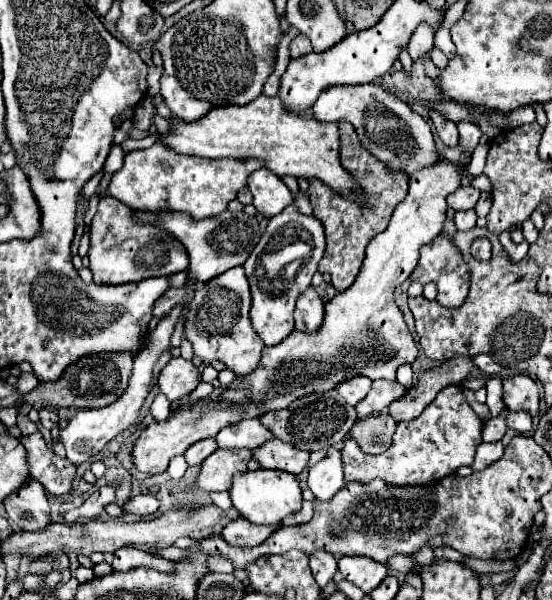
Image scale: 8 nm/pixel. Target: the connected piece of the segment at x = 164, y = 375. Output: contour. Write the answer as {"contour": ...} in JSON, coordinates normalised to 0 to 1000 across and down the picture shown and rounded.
{"contour":[[[330,595],[308,598],[308,605],[293,615],[286,628],[290,652],[308,665],[322,668],[337,658],[344,658],[366,635],[362,618],[348,608],[348,602],[337,602]]]}

